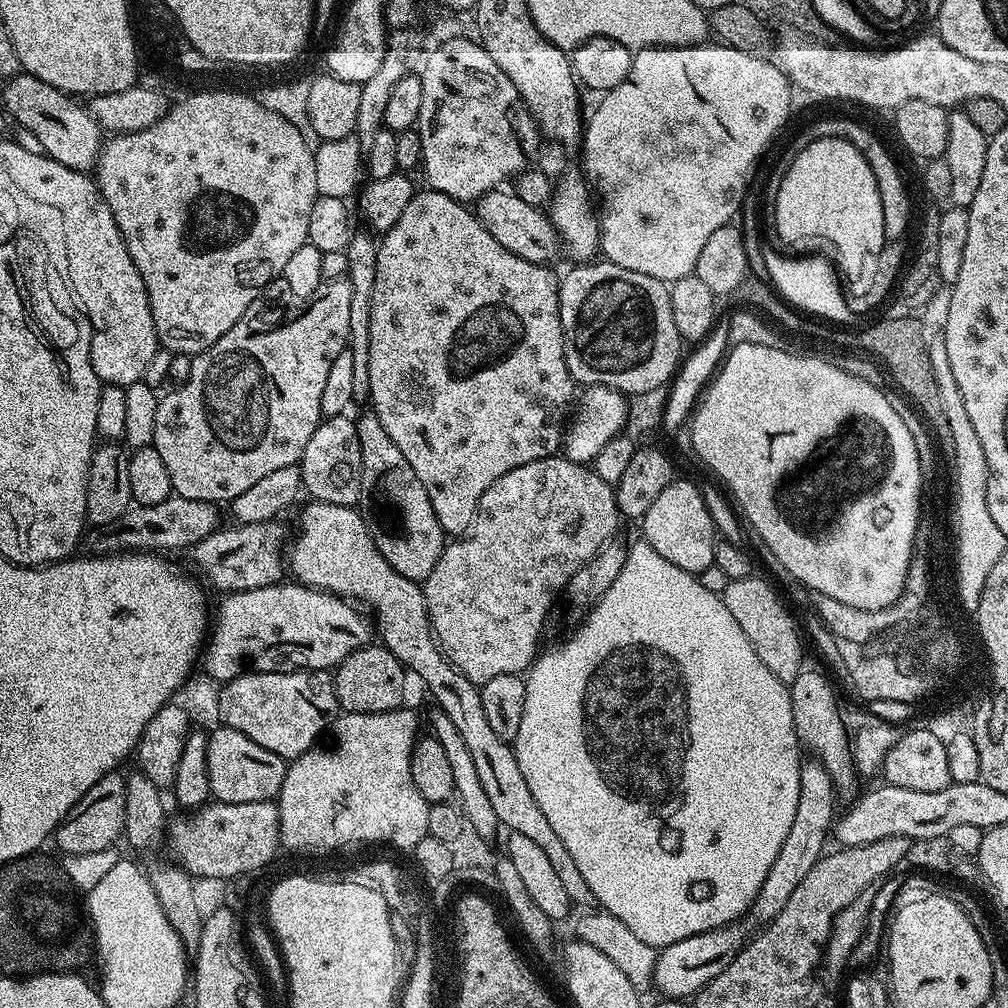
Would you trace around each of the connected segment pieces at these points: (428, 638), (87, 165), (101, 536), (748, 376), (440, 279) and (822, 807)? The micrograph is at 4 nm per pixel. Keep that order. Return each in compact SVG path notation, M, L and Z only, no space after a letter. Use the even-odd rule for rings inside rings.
M324 500L308 502L300 512L296 537L293 540L291 537L286 552L287 567L296 575L293 577L310 588L319 588L321 592L330 592L356 602L365 600L376 611L374 628L383 647L389 648L394 658L398 658L411 675L413 672L420 676L432 695L431 703L441 708L450 722L454 722L458 734L462 734L497 821L503 827L505 824L508 832L526 834L526 838L531 838L546 853L573 906L595 905L596 899L590 886L586 886L586 878L582 878L582 870L578 870L574 858L570 858L570 850L566 850L562 838L558 838L546 814L542 814L538 802L534 802L534 794L530 794L530 786L526 786L526 778L522 778L522 770L518 770L513 745L494 734L486 718L486 710L482 710L480 688L447 660L437 644L432 623L428 620L423 587L417 581L398 574L398 570L386 562L378 550L365 513L363 516L356 511L360 510L353 506L328 504Z
M17 74L3 86L3 111L41 144L37 145L44 155L62 162L62 166L70 166L76 172L88 174L95 169L96 161L100 159L102 129L83 103L77 102L69 93L59 92L37 76Z
M175 494L166 498L166 502L158 502L158 506L133 506L129 508L122 518L116 518L109 524L97 524L83 537L82 544L89 553L98 556L107 556L125 550L129 552L155 552L157 554L172 554L175 548L191 550L195 544L202 542L210 534L214 534L216 529L221 527L220 512L215 503L210 500L195 500L194 498L182 498Z
M738 344L727 353L702 399L695 406L690 420L692 448L710 471L717 472L728 483L728 488L736 495L745 518L752 523L753 530L768 547L769 554L798 583L805 584L816 596L829 596L858 610L882 611L895 604L903 594L915 546L916 528L922 513L920 492L925 487L925 480L920 473L918 450L915 449L909 421L900 417L899 410L879 392L876 384L858 378L855 372L842 370L839 363L832 361L831 364L824 360L823 355L806 356L799 351L783 352L782 349L780 346L771 348Z
M417 191L410 202L406 202L406 210L402 210L398 222L383 233L378 244L377 277L374 278L373 305L370 306L369 358L366 361L368 392L372 395L371 409L376 413L378 422L382 422L386 434L390 434L394 446L398 446L406 462L410 462L410 470L414 470L418 482L422 482L442 530L449 537L456 538L470 526L482 494L486 494L486 490L490 490L502 474L518 466L526 466L526 462L554 456L561 451L566 417L574 400L574 381L564 357L557 273L552 273L551 267L526 262L526 258L510 254L506 246L496 241L494 234L484 229L471 207L441 192L423 191Z
M815 758L805 759L800 765L800 793L798 794L798 810L794 810L794 823L791 824L790 834L786 834L786 842L782 842L782 850L778 850L778 858L774 858L774 866L770 866L770 874L766 874L766 882L762 882L751 908L741 919L733 920L726 926L702 934L694 934L690 938L682 938L682 942L674 942L659 949L656 954L652 983L655 991L661 992L659 994L661 997L673 1000L695 997L696 993L704 989L715 976L722 974L722 970L726 970L730 962L734 962L734 958L748 943L753 933L772 923L778 910L786 906L790 894L794 894L794 890L802 883L802 878L806 878L806 874L810 874L813 866L820 861L821 856L825 855L824 843L830 840L830 833L833 831L834 821L838 816L835 799L837 800L837 797L834 795L832 779L826 774L822 762Z

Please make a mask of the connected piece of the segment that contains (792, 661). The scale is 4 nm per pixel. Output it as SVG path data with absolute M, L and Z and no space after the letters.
M755 575L744 580L730 580L722 597L726 610L734 614L734 622L742 626L742 634L750 638L750 646L754 646L754 654L762 658L762 666L770 670L779 680L790 682L798 678L805 667L804 644L800 641L801 629L796 629L792 616L780 596L764 580L756 580Z

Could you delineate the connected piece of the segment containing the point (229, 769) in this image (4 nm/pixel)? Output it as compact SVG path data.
M216 726L208 732L206 754L211 795L216 800L233 804L275 801L279 797L286 762L278 754L266 750L266 746L258 746L258 742L246 738L246 734L233 728Z

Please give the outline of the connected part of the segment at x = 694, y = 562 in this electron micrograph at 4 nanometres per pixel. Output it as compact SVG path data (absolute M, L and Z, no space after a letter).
M673 479L671 484L654 498L650 505L650 510L642 518L644 532L642 538L666 562L674 562L678 570L686 570L693 574L699 574L706 570L714 562L714 550L718 543L716 528L712 525L712 512L708 509L708 504L704 501L704 496L688 480Z

